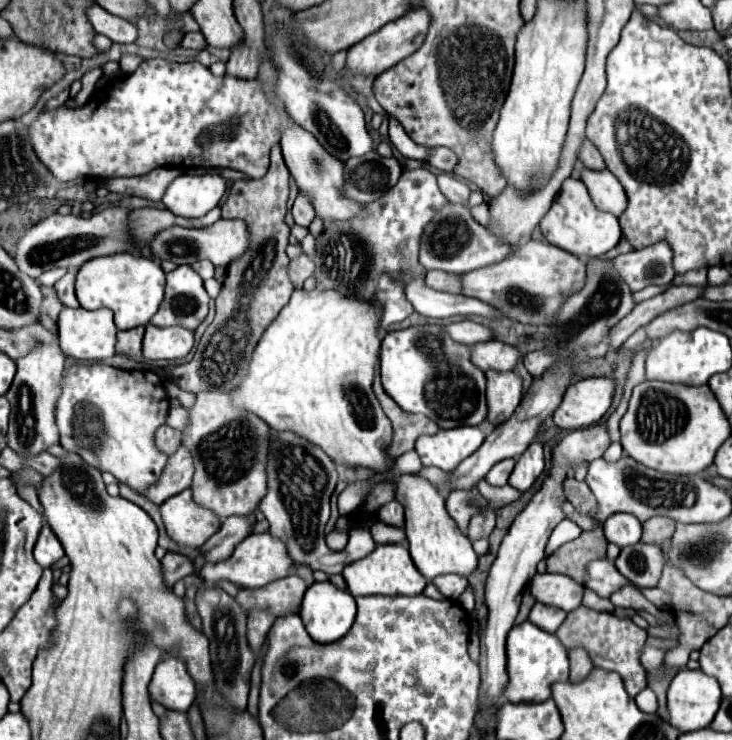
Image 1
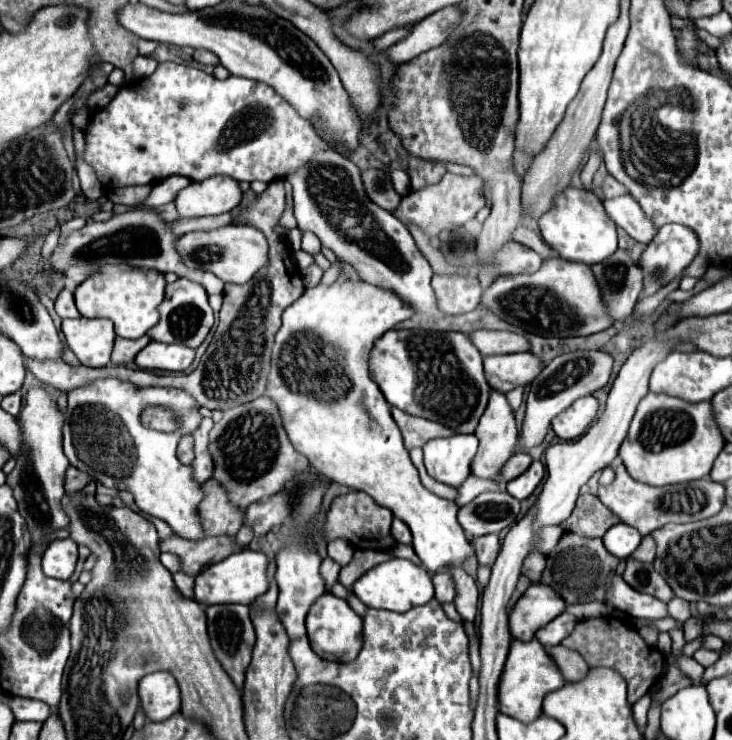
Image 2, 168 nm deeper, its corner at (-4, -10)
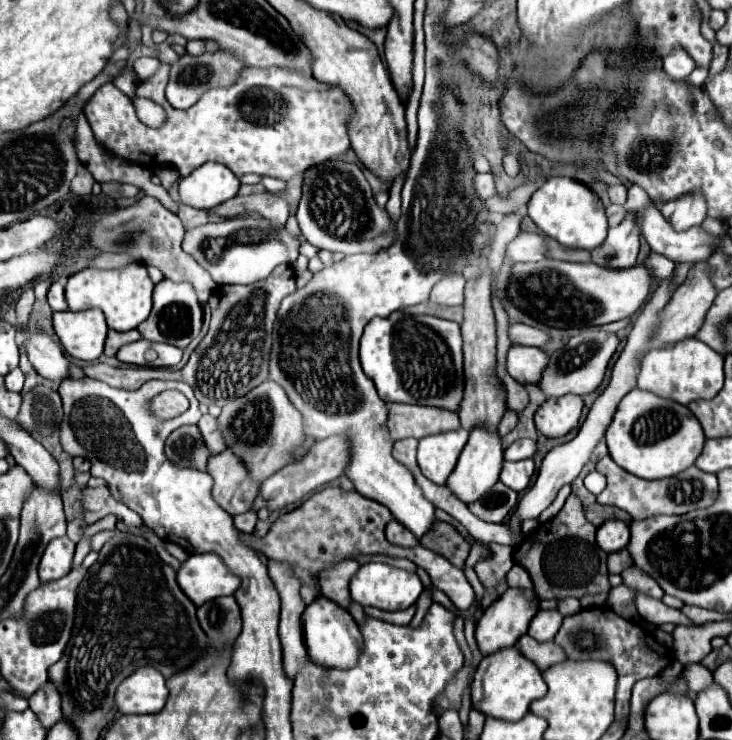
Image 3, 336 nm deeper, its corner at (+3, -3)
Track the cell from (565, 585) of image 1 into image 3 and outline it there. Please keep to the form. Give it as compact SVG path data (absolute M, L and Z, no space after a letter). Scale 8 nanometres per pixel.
M506 589L500 599L496 599L478 619L476 623L476 643L480 653L492 655L502 651L504 647L512 647L520 635L526 633L528 623L532 621L532 617L538 613L538 601L536 601L536 593L534 591L522 591L522 589Z

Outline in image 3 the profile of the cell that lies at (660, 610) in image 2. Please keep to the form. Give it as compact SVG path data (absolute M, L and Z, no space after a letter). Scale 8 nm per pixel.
M636 593L636 607L638 607L640 617L654 625L662 625L662 623L694 625L680 609L672 609L672 607L664 605L662 601L652 599L650 595L644 595L644 593Z

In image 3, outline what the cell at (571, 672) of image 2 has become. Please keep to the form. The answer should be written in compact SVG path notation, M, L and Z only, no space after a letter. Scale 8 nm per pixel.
M522 635L518 639L518 649L522 655L526 655L528 661L536 663L536 667L540 671L546 671L548 667L566 661L564 651L560 651L560 647L556 647L554 641L546 641L546 643L538 643L536 639L532 639L530 635Z

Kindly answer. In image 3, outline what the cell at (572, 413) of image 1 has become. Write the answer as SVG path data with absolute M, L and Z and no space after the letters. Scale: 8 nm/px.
M578 395L550 397L538 407L534 415L536 429L546 437L564 437L578 425L582 407L584 403Z

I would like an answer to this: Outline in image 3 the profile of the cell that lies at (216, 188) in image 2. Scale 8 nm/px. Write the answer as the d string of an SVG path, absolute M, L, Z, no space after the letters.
M204 163L188 177L180 179L180 201L196 209L214 209L236 197L240 181L218 163Z

